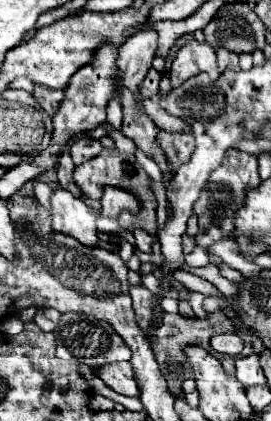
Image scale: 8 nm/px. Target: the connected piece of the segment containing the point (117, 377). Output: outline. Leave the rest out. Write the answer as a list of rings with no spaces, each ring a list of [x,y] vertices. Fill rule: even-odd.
[[[129,361],[111,363],[105,367],[99,367],[99,377],[117,393],[127,397],[139,397],[139,385],[133,377],[133,367]]]

